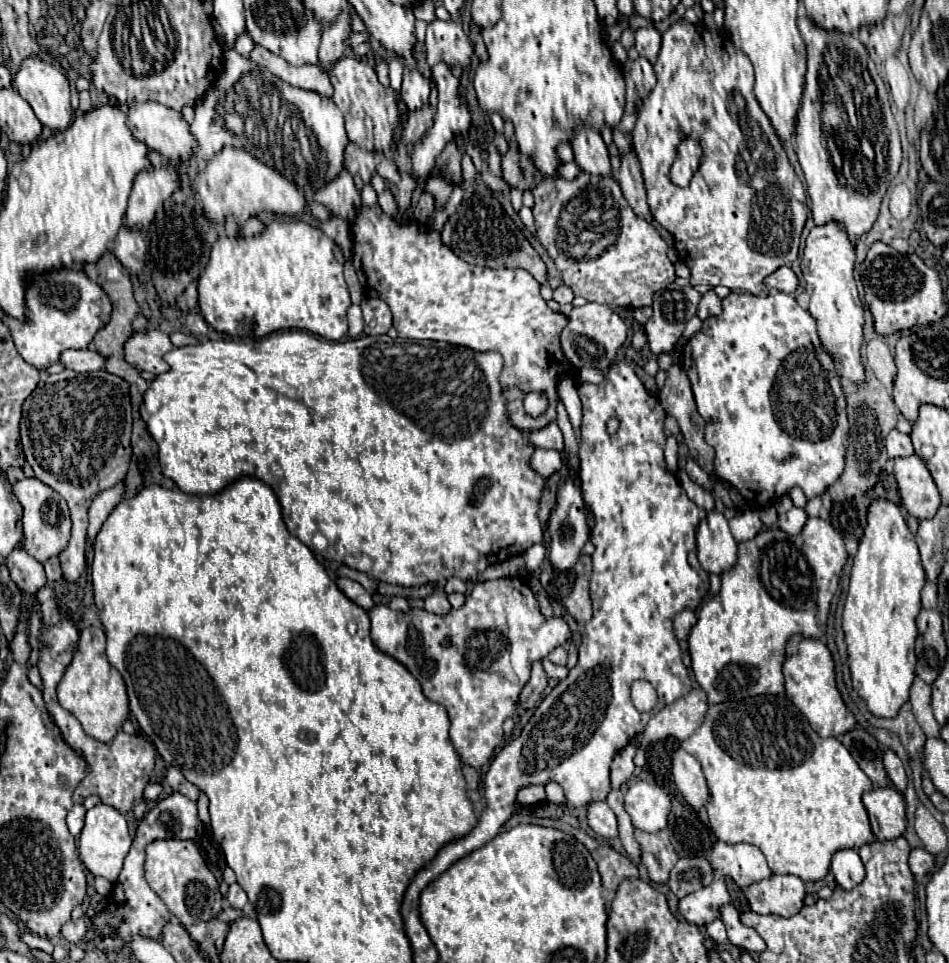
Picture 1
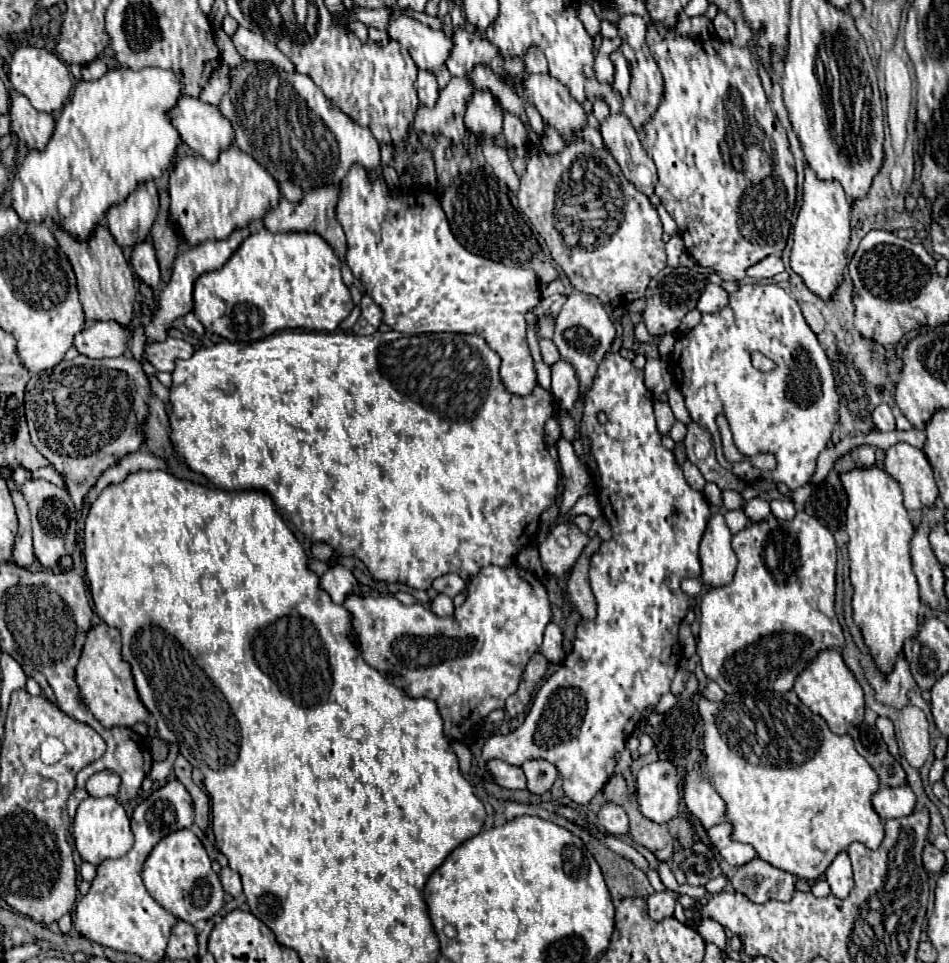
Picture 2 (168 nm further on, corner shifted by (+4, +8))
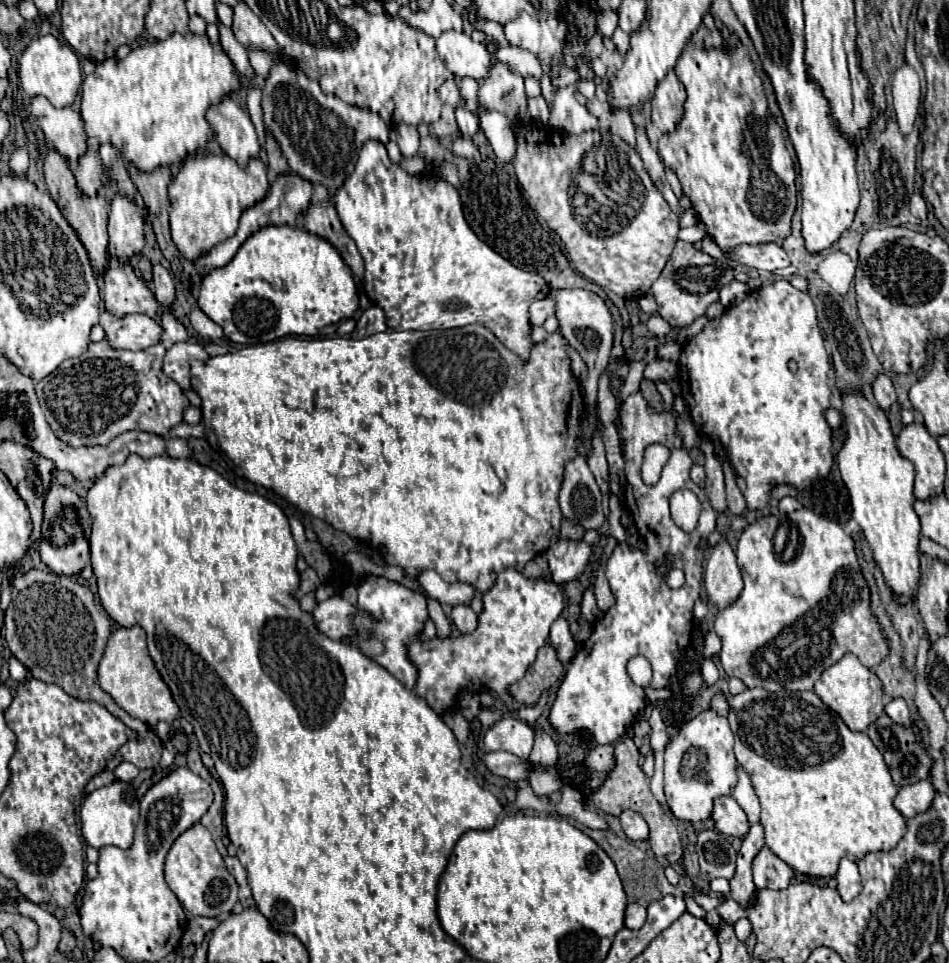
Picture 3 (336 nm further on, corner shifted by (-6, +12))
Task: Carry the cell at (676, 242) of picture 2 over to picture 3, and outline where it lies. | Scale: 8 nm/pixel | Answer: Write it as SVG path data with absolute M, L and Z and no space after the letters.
M697 222L697 224L691 226L691 228L683 228L683 230L679 232L679 238L685 240L685 242L697 242L697 240L703 240L705 234L707 234L707 232L705 232L705 228L703 228L703 222Z

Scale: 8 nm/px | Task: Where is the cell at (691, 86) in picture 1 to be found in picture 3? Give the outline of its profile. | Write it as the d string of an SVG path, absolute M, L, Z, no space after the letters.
M687 44L677 60L675 72L687 88L685 114L677 130L663 134L659 140L659 154L665 166L681 180L681 188L689 194L701 222L705 222L707 234L723 252L729 252L737 244L765 244L787 238L791 234L791 216L797 202L797 172L781 136L781 128L767 112L763 82L755 74L747 50L741 44L727 50L705 50Z

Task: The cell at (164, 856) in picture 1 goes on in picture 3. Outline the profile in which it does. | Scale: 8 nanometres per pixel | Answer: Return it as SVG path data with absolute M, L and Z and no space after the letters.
M201 822L193 824L173 842L165 860L165 882L191 916L221 916L225 912L229 914L237 904L239 886L227 872L209 830Z

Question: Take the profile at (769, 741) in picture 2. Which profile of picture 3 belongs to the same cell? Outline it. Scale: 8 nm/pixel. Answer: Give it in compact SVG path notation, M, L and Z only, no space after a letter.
M747 688L745 692L731 696L731 712L729 712L729 726L735 734L735 756L737 762L749 772L751 784L761 800L761 824L765 828L765 844L771 848L775 856L779 856L783 862L787 862L795 872L817 876L817 878L831 878L837 874L837 866L841 858L849 858L859 862L867 852L889 852L895 848L895 844L903 838L907 826L903 814L893 806L893 798L897 796L897 786L891 780L889 768L883 760L883 754L873 746L871 738L865 732L853 732L847 728L847 724L841 720L841 716L833 710L829 710L821 698L815 692L767 692L763 688Z

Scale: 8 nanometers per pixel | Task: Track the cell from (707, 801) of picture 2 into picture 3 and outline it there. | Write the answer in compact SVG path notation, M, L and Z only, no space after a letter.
M723 796L715 802L713 822L719 832L723 832L725 836L731 836L731 838L739 838L739 840L743 840L751 828L747 814L735 802L733 796Z

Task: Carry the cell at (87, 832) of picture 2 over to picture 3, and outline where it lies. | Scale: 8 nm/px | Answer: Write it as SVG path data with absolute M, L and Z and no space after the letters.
M115 780L109 786L97 788L91 792L83 804L81 804L81 832L89 846L103 848L103 846L117 846L117 848L129 848L133 844L133 830L135 822L139 820L139 800L135 796L135 790L131 784Z

